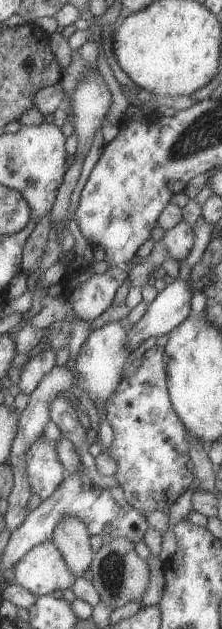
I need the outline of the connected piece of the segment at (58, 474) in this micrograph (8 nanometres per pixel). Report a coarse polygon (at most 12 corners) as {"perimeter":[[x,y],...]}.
{"perimeter":[[56,440],[26,447],[31,495],[47,499],[64,481]]}

